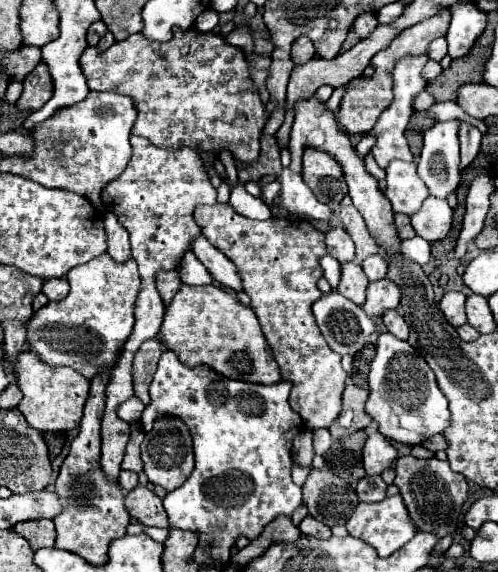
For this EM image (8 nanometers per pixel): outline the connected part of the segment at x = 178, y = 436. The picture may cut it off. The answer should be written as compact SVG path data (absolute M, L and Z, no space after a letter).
M168 414L156 418L154 428L146 432L146 438L142 442L142 462L148 480L156 486L162 486L166 492L172 492L184 484L184 480L194 470L194 454L192 454L192 434L180 418Z

